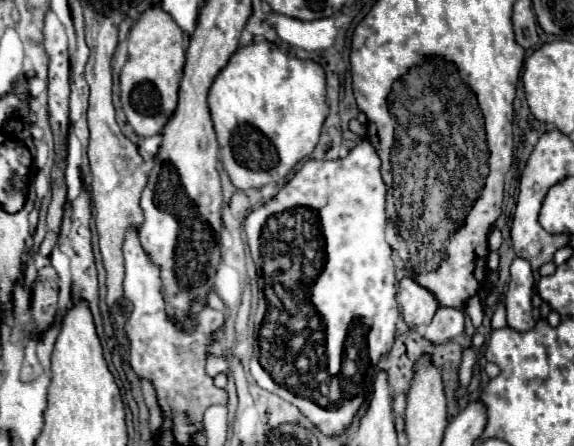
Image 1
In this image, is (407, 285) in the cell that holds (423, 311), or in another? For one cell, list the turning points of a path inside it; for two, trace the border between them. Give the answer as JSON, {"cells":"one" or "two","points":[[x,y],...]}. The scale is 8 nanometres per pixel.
{"cells":"one","points":[[416,298]]}

